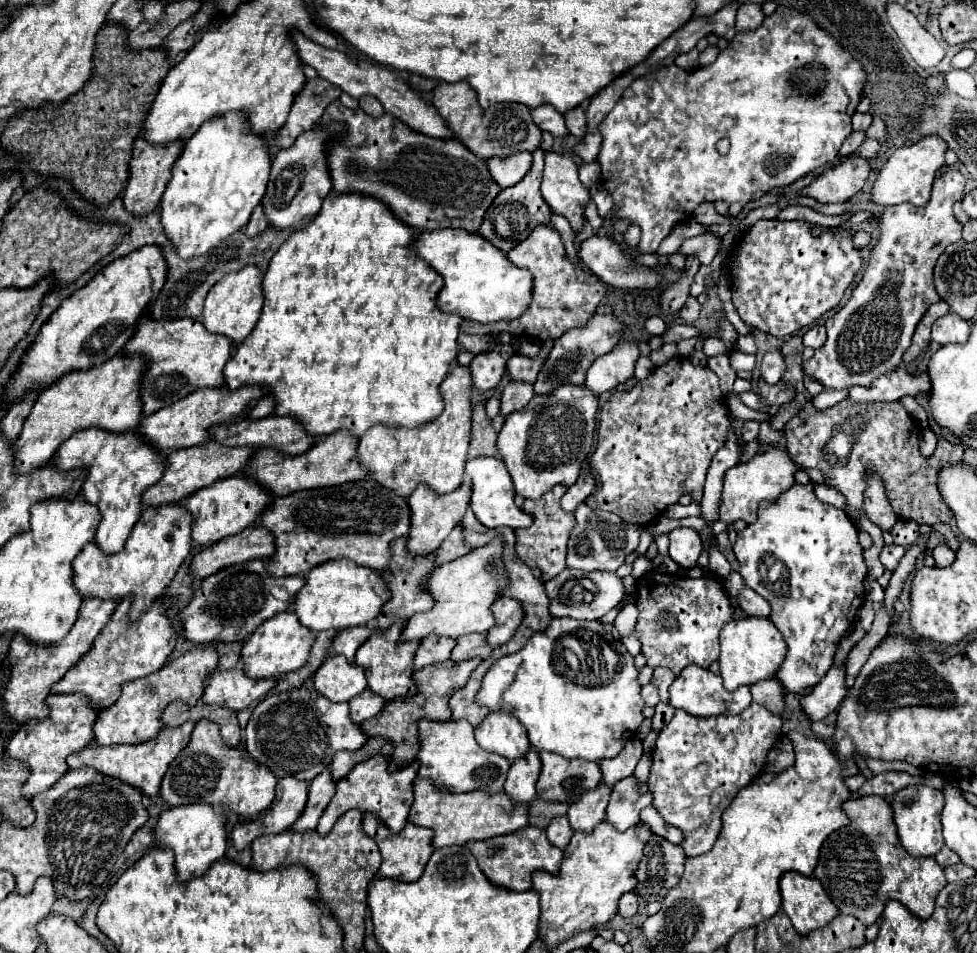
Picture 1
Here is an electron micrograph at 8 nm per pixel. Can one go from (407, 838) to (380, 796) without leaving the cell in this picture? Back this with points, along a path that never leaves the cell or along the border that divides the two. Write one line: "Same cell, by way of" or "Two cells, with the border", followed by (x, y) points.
Two cells, with the border (363, 814), (374, 813), (383, 824), (387, 825), (387, 828), (395, 832), (406, 828), (409, 822)

